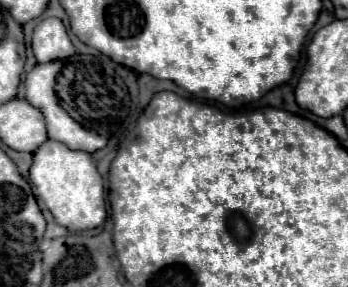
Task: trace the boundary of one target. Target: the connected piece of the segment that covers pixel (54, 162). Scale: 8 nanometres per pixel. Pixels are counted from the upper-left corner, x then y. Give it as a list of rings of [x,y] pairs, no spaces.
[[[47,139],[33,155],[29,181],[37,189],[55,221],[69,231],[95,229],[107,217],[103,179],[93,163],[93,157],[85,151],[73,151],[65,143]]]

